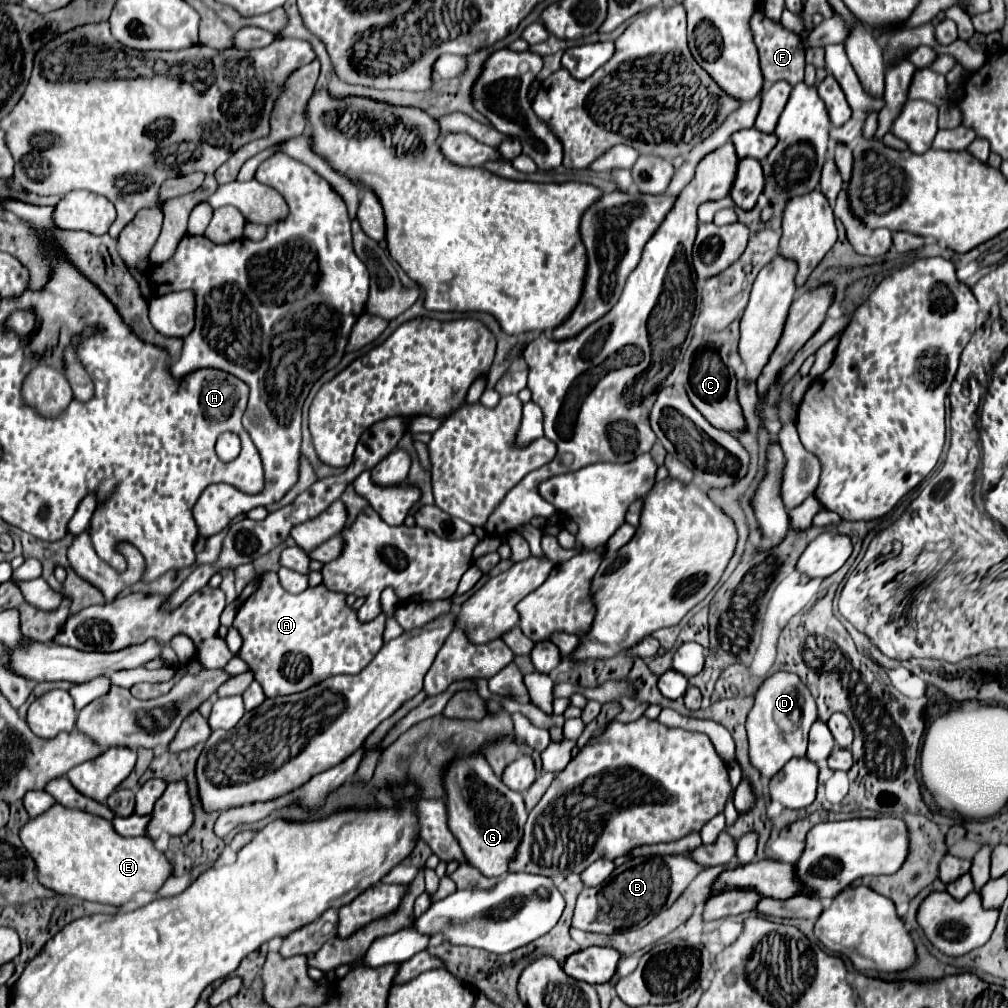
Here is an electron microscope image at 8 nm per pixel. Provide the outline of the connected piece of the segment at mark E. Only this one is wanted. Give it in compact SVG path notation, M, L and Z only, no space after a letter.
M61 804L53 806L41 818L31 818L21 828L21 840L29 854L33 854L45 888L89 902L123 906L137 892L157 892L173 876L173 864L165 852L155 848L153 838L123 838L109 820L89 812L69 810Z

